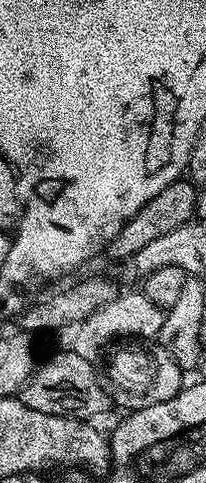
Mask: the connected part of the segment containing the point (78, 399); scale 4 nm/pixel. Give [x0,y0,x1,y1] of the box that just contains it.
[19,350,111,421]

